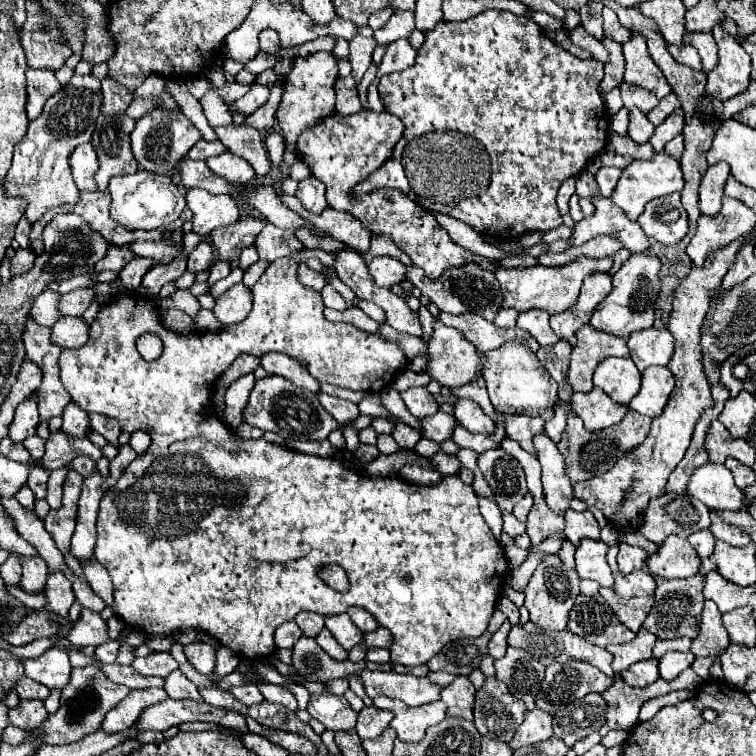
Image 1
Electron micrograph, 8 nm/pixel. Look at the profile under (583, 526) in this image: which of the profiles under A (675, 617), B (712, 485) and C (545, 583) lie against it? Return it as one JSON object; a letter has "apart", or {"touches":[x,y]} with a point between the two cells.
{"A":"apart","B":"apart","C":"apart"}

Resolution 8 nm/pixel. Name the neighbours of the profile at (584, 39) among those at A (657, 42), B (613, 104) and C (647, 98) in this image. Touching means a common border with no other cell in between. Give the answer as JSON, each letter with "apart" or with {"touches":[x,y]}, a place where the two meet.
{"A":"apart","B":"apart","C":"apart"}

